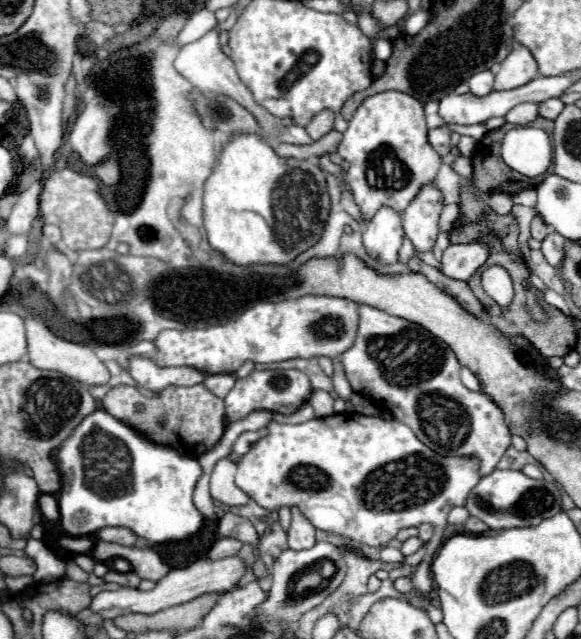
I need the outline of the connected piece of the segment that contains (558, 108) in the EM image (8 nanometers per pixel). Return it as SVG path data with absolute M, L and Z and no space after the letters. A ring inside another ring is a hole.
M550 98L550 100L544 100L544 102L538 106L538 114L540 114L542 118L556 120L563 108L564 104L560 98Z

